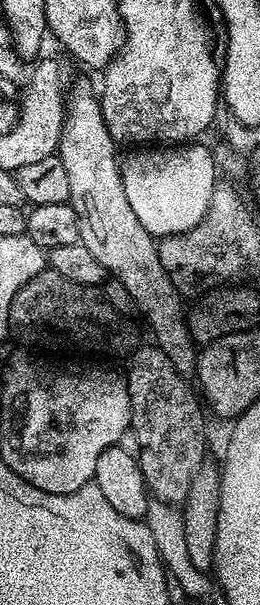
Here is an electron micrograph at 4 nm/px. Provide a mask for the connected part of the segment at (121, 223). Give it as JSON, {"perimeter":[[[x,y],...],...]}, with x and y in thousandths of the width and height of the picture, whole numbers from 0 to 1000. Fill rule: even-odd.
{"perimeter":[[[281,142],[254,159],[223,255],[238,273],[254,273],[269,334],[308,367],[308,400],[392,431],[427,460],[485,471],[512,502],[531,514],[538,507],[600,552],[596,572],[631,579],[696,617],[750,615],[762,580],[723,549],[712,516],[692,516],[700,489],[654,464],[638,445],[623,445],[604,397],[554,377],[546,365],[531,365],[515,345],[500,345],[500,332],[485,332],[485,312],[462,291],[465,264],[446,263],[442,241],[373,152],[338,144]]]}

